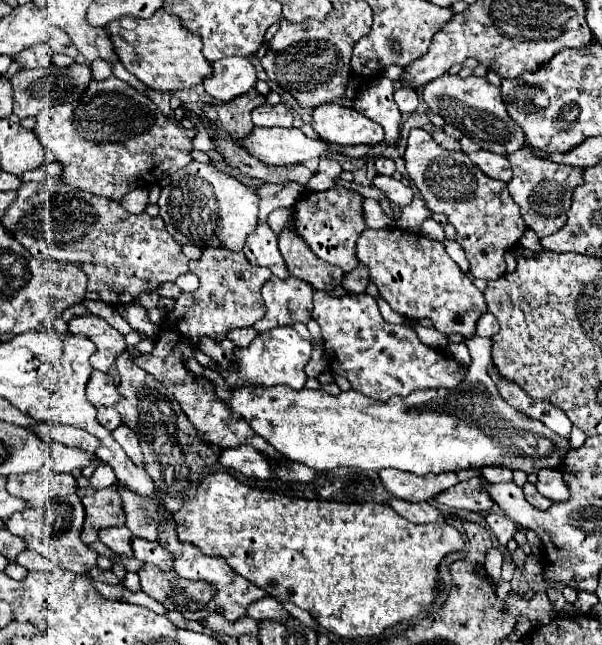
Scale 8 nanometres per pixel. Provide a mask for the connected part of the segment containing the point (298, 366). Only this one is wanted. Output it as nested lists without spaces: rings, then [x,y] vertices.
[[[275,327],[271,331],[259,333],[247,349],[235,349],[235,357],[239,363],[237,371],[225,371],[219,367],[219,373],[225,377],[227,387],[241,387],[241,385],[287,385],[291,389],[303,389],[307,375],[305,365],[311,359],[311,343],[305,341],[293,327]]]

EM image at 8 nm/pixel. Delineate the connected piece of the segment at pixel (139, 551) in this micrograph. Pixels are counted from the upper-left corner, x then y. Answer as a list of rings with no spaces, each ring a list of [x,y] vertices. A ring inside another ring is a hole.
[[[133,539],[131,541],[133,545],[133,553],[135,553],[135,559],[143,561],[143,563],[151,563],[151,565],[157,565],[159,569],[163,571],[169,571],[173,569],[173,557],[171,553],[163,551],[161,545],[155,545],[151,541],[143,541],[143,539]]]

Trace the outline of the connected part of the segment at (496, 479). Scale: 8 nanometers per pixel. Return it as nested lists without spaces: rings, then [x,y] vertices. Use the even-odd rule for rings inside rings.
[[[481,469],[481,475],[491,483],[509,483],[509,481],[513,481],[513,471],[509,471],[509,469]]]

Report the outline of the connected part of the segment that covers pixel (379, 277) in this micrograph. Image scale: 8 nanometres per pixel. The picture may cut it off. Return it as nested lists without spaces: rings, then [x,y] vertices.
[[[365,229],[357,241],[357,257],[361,263],[369,267],[371,283],[377,285],[381,297],[399,313],[403,313],[407,319],[431,319],[437,331],[449,336],[451,334],[471,337],[475,335],[475,323],[477,319],[487,311],[483,293],[471,283],[471,279],[457,267],[457,263],[447,255],[445,245],[439,241],[433,241],[421,233],[413,231],[401,231],[401,229]]]

